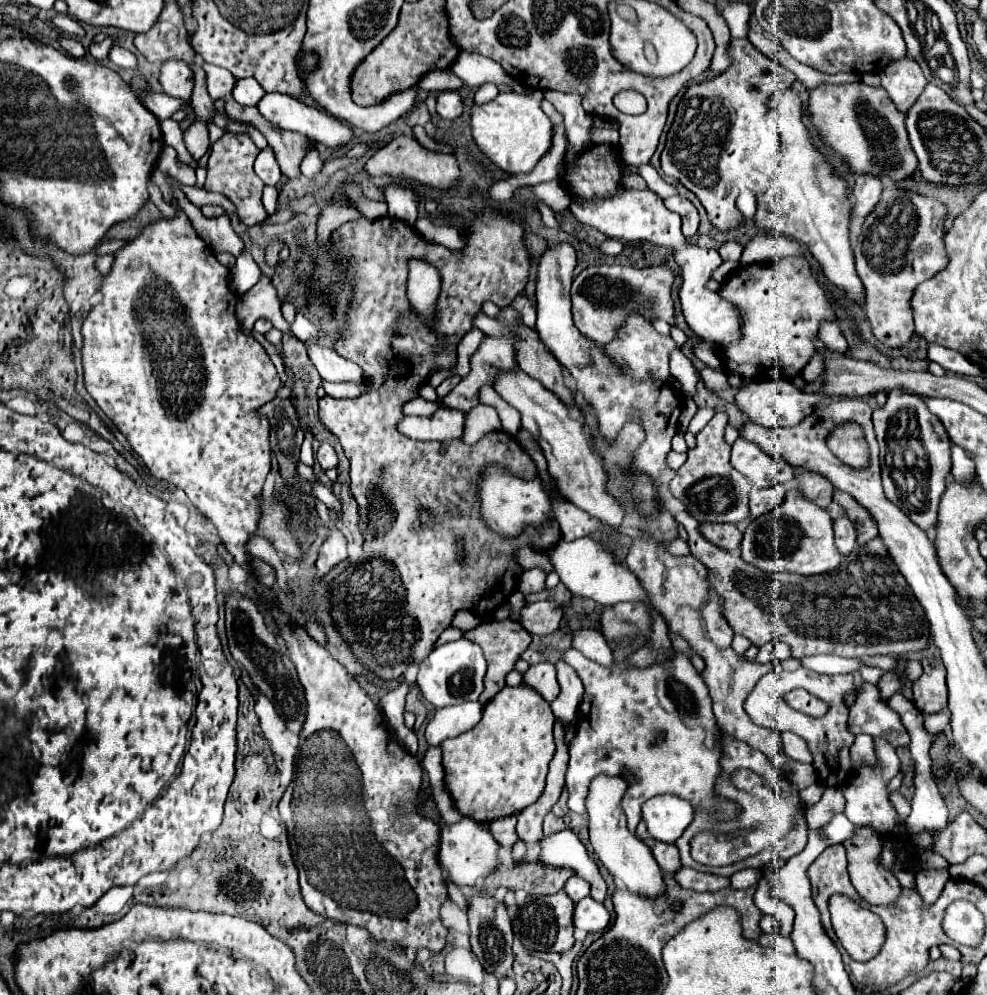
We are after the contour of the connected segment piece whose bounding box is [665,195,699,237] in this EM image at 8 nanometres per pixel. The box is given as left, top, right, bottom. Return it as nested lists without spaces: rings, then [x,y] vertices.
[[[675,195],[675,197],[665,199],[665,207],[681,215],[681,219],[683,219],[683,235],[685,237],[693,237],[697,233],[697,229],[699,229],[699,213],[697,213],[695,205],[689,199],[685,199],[681,195]]]

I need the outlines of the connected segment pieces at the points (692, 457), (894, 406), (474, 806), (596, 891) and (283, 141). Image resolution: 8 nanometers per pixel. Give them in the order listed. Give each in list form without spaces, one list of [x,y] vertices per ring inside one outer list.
[[[715,413],[715,417],[697,433],[697,445],[687,451],[687,463],[675,473],[669,481],[669,491],[675,499],[683,501],[689,515],[699,523],[741,523],[749,519],[749,491],[751,481],[745,475],[739,475],[729,463],[731,445],[723,437],[727,425],[727,413]]]
[[[893,389],[887,395],[887,403],[881,409],[873,411],[873,425],[877,431],[877,441],[881,447],[881,477],[883,477],[883,489],[891,503],[895,503],[915,525],[919,525],[923,531],[935,525],[937,521],[937,507],[939,499],[945,491],[945,479],[951,471],[951,439],[947,437],[947,431],[939,417],[935,417],[927,405],[925,399],[917,393],[911,393],[909,389]]]
[[[521,683],[517,687],[507,685],[503,691],[499,691],[493,697],[493,701],[485,705],[481,721],[471,731],[447,739],[441,745],[443,767],[445,767],[445,789],[451,793],[455,807],[465,817],[471,817],[477,823],[491,823],[501,817],[517,815],[525,807],[535,803],[545,789],[549,761],[555,755],[553,723],[555,723],[555,715],[551,713],[549,703],[543,699],[541,693],[537,693],[527,683]]]
[[[569,829],[549,835],[547,839],[539,841],[541,853],[539,861],[543,861],[549,867],[571,867],[575,873],[587,881],[591,881],[591,897],[599,903],[603,903],[607,895],[607,885],[599,875],[597,865],[589,859],[585,847],[577,839],[575,833]]]
[[[229,99],[225,103],[225,111],[229,117],[239,117],[239,121],[249,121],[255,125],[269,141],[269,147],[275,153],[275,159],[287,177],[299,177],[301,175],[301,161],[307,155],[311,147],[315,147],[315,141],[309,141],[305,135],[295,131],[285,131],[279,127],[273,127],[257,107],[241,107],[237,101]]]

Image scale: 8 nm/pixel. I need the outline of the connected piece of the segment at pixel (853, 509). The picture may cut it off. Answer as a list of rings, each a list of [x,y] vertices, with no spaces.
[[[835,491],[835,497],[833,497],[835,503],[839,503],[847,515],[851,515],[851,521],[855,521],[855,527],[857,527],[857,541],[859,545],[871,541],[873,537],[877,537],[877,523],[875,519],[871,517],[871,513],[861,507],[851,495],[843,493],[843,491]]]

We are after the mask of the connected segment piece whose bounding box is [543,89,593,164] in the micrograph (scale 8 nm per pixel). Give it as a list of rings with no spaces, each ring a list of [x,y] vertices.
[[[547,89],[543,91],[543,97],[553,103],[553,107],[561,113],[563,123],[565,123],[565,133],[567,133],[567,143],[564,163],[572,163],[587,149],[587,145],[593,145],[591,141],[591,127],[593,127],[593,117],[583,109],[581,105],[581,95],[563,95],[559,91]]]

